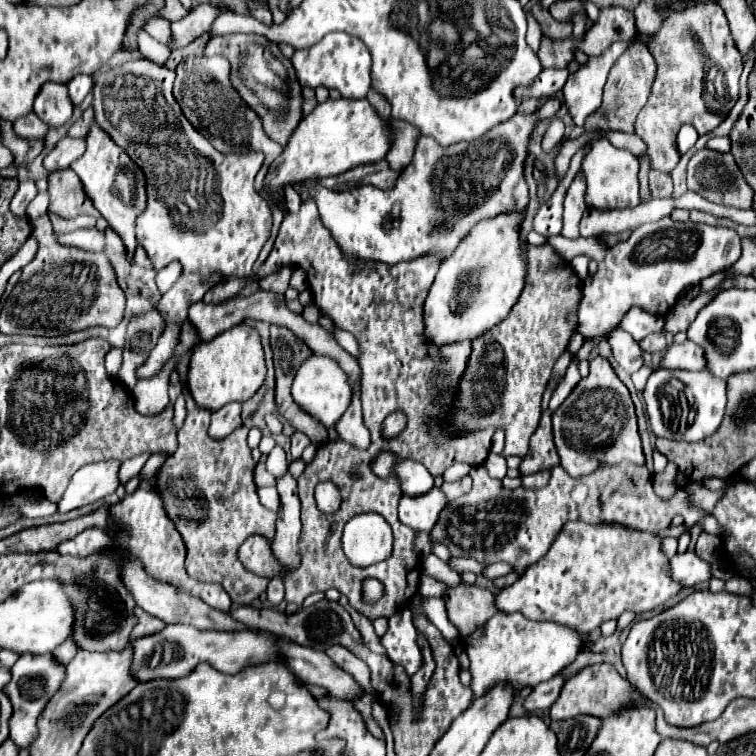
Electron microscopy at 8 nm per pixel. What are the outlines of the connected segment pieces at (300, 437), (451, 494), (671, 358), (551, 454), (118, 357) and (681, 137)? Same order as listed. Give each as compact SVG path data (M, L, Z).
M296 431L296 433L292 435L292 449L290 449L292 459L300 459L300 455L302 455L302 451L304 451L306 445L310 445L310 439L308 439L304 433Z
M464 477L464 479L460 479L460 481L454 481L454 483L442 483L442 493L446 495L446 499L450 501L450 499L458 499L458 497L462 497L464 493L468 493L470 491L470 487L472 487L472 479L470 477Z
M688 339L688 341L684 341L682 345L672 343L672 345L666 349L666 355L664 355L662 365L664 365L664 367L670 367L670 369L702 371L702 369L706 367L706 357L704 357L702 347L698 347L696 343L692 343L692 341Z
M546 411L530 441L530 453L520 463L520 475L530 475L542 469L552 469L558 463L560 459L552 441L552 419L550 419L550 411Z
M112 349L106 355L106 371L108 375L114 379L114 375L120 371L120 363L122 363L122 351L120 349Z
M684 125L684 127L678 131L678 153L684 155L686 151L690 151L696 141L698 141L698 133L694 131L694 127Z

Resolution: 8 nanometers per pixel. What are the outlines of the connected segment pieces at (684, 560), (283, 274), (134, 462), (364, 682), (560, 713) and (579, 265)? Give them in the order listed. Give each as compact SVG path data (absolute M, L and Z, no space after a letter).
M686 551L686 553L674 555L670 559L668 575L672 581L680 583L684 589L694 587L694 585L710 579L710 563L702 561L692 551Z
M284 265L282 269L278 269L278 273L262 277L262 289L266 291L274 291L274 293L284 293L288 289L290 283L290 275L296 271L296 265Z
M142 453L142 455L136 455L136 457L128 459L128 461L124 461L122 467L120 467L120 481L126 483L130 477L136 477L142 471L148 457L150 457L150 453Z
M332 645L326 649L326 655L338 665L342 667L346 673L350 673L366 693L372 693L374 697L374 691L372 691L372 685L370 685L370 669L366 667L366 663L362 663L362 659L358 659L354 653L350 653L346 647L342 645Z
M606 663L592 665L592 667L582 669L578 675L570 677L564 683L560 697L550 707L550 717L552 717L552 721L562 721L562 719L570 719L574 715L594 715L594 717L610 715L610 713L626 707L630 701L634 701L634 695L640 695L640 693L628 683L628 679L620 677L612 665L606 665Z
M578 255L578 257L572 259L572 267L580 275L580 279L586 279L588 277L588 263L590 263L590 257L588 255Z

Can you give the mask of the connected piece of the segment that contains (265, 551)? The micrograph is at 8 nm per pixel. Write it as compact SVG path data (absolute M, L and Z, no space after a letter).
M258 535L248 537L244 541L244 545L240 547L238 555L240 555L240 561L244 563L244 567L250 569L252 573L268 577L268 579L278 575L278 561L272 555L270 543L264 537L258 537Z

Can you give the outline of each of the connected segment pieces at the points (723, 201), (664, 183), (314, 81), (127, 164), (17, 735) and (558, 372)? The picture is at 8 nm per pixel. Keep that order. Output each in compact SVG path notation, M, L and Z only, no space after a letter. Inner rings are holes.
M702 149L700 153L696 153L688 163L688 189L712 203L720 203L720 205L728 205L728 207L736 207L736 209L752 209L754 191L742 177L742 173L730 153L722 155L712 149Z
M656 169L648 171L652 197L670 197L672 195L672 177L668 173L660 173Z
M330 33L320 43L312 45L308 49L294 51L290 61L296 69L296 79L302 85L302 89L304 87L316 89L316 87L324 85L324 87L338 89L342 97L352 97L352 99L366 97L366 93L370 89L372 59L370 59L366 45L358 37L350 37L346 33Z
M92 125L88 137L86 137L86 153L72 163L72 169L78 173L86 195L94 203L94 207L102 213L102 217L110 223L110 227L122 237L128 259L134 255L136 247L136 235L134 235L134 221L138 213L144 207L144 175L138 171L138 167L132 163L130 157L106 135L104 129L98 125Z
M34 653L20 655L16 665L12 667L12 681L8 683L6 691L8 691L12 705L14 705L14 715L10 719L10 739L14 741L14 745L18 749L30 749L32 741L38 737L36 721L38 721L40 713L44 711L46 703L52 699L54 691L58 691L58 687L62 685L64 673L66 673L66 667L60 665L54 659L54 655L50 655L50 653L46 653L46 655L34 655Z
M566 351L558 361L556 361L556 365L554 365L554 371L552 371L552 375L554 375L554 379L560 383L562 381L562 377L564 377L564 373L566 373L566 369L568 369L568 365L570 365L570 353Z

